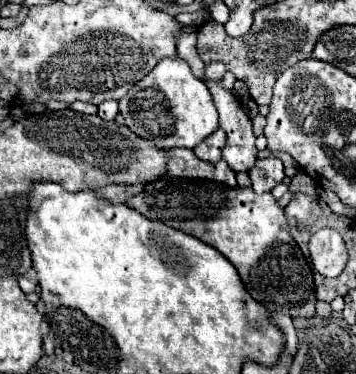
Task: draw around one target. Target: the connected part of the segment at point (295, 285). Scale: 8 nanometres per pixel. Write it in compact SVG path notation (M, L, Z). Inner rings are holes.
M162 177L146 183L144 191L130 197L126 205L152 221L162 221L218 249L238 269L248 293L266 309L290 317L314 317L316 295L312 269L296 241L288 235L284 209L272 193L258 195L250 187L232 189L204 179Z

